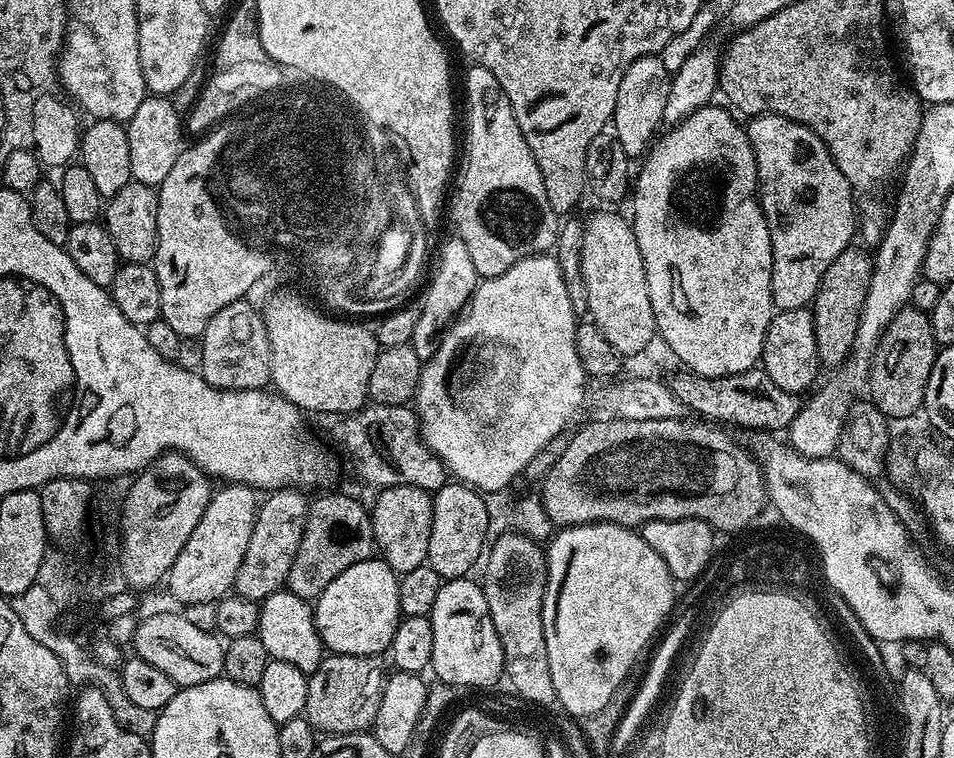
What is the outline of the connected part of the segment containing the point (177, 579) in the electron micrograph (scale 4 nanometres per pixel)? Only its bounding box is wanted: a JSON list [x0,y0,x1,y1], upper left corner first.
[166,483,258,606]

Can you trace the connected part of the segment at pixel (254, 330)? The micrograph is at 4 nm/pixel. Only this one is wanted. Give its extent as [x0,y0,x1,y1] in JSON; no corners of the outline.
[198,299,272,390]

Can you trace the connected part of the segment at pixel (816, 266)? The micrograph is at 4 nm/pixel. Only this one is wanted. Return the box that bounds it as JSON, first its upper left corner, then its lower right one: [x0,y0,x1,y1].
[746,112,857,312]

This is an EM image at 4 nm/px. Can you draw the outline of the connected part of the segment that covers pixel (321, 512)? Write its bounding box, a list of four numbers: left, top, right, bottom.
[286,492,376,602]

